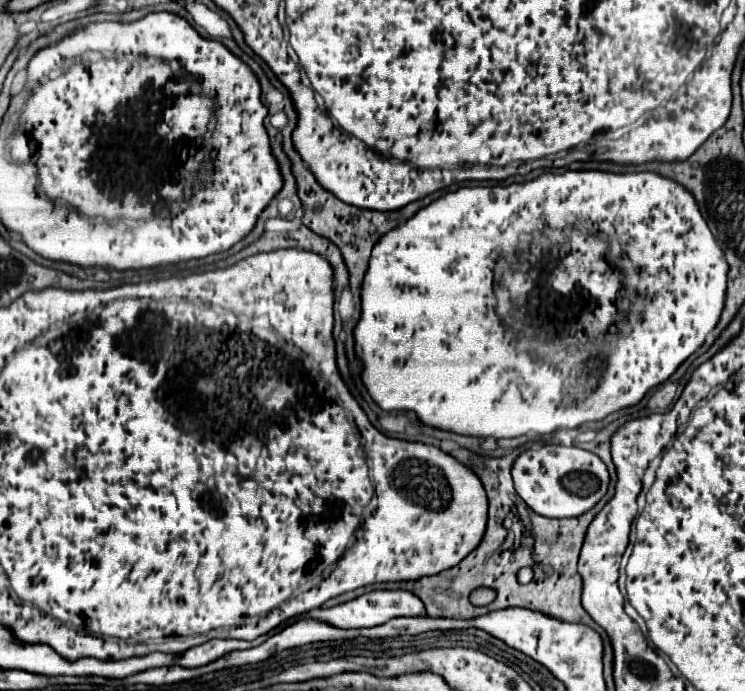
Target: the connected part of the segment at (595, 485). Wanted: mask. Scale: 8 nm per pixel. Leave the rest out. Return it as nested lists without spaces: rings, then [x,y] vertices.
[[[543,446],[523,452],[513,464],[513,480],[517,494],[531,510],[547,518],[573,518],[591,510],[609,488],[609,472],[605,462],[583,448]]]

